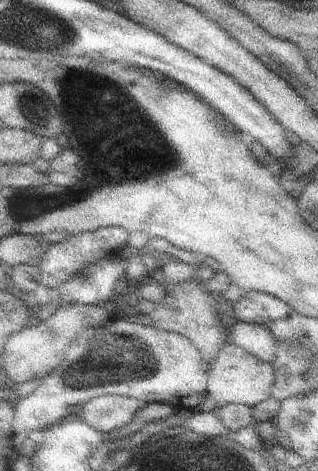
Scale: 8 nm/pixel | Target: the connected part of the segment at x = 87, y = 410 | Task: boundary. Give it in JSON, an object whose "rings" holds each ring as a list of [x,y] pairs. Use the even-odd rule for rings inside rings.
{"rings":[[[112,395],[96,396],[76,409],[76,415],[94,429],[108,434],[132,423],[144,403],[140,398]]]}

